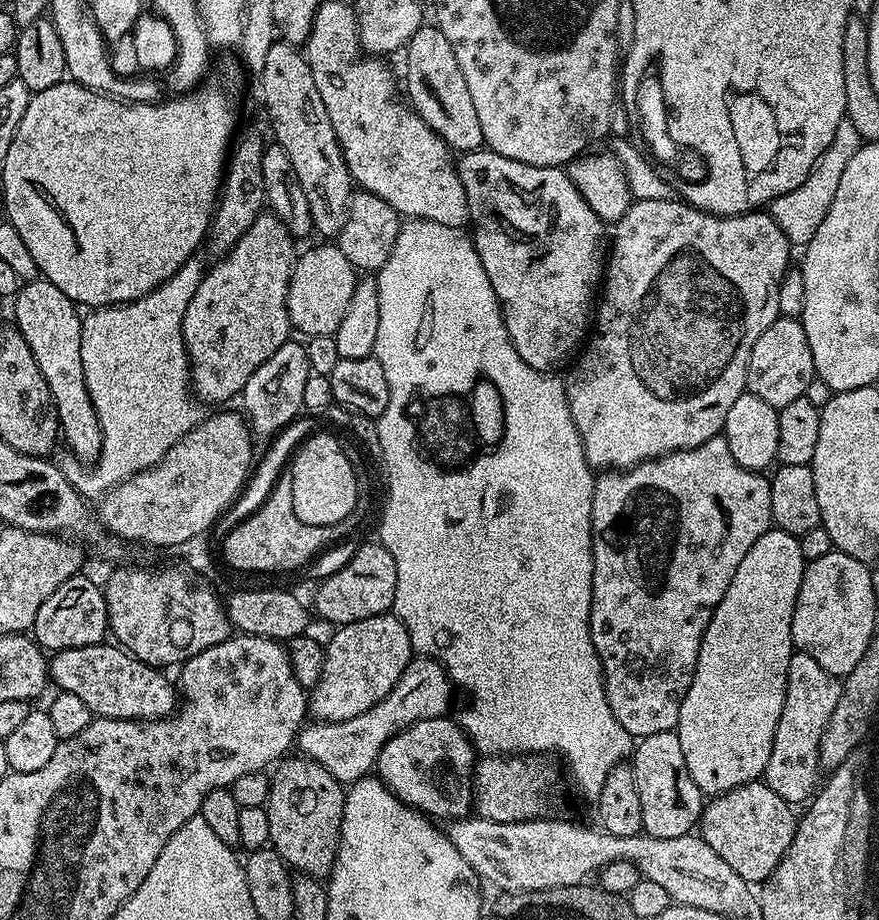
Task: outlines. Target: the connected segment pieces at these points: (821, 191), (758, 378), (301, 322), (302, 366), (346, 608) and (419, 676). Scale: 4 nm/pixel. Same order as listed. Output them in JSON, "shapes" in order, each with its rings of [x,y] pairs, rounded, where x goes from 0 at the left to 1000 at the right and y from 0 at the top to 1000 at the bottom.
{"shapes":[[[[961,129],[953,133],[953,141],[944,154],[944,159],[929,174],[922,185],[917,198],[908,202],[908,207],[899,207],[899,211],[890,211],[890,215],[881,215],[876,223],[876,234],[890,246],[890,254],[894,254],[898,266],[914,267],[931,254],[931,246],[935,246],[940,233],[944,233],[944,220],[949,220],[949,210],[953,208],[953,198],[962,186],[967,172],[976,167],[981,153],[976,141],[972,141],[972,133]]],[[[887,343],[867,359],[858,380],[853,380],[850,425],[886,446],[912,430],[927,409],[926,385],[922,385],[922,372],[917,372],[917,359],[909,347]]],[[[364,263],[361,270],[352,274],[342,273],[337,279],[328,308],[328,345],[333,358],[338,362],[341,360],[340,364],[346,367],[381,366],[385,350],[392,345],[398,324],[403,324],[406,303],[407,293],[381,264]]],[[[329,367],[289,407],[284,407],[284,415],[280,415],[275,427],[278,443],[275,448],[281,453],[283,465],[288,475],[298,476],[304,480],[316,473],[321,466],[342,451],[346,443],[344,428],[347,427],[347,418],[350,409],[355,408],[353,393],[349,391],[348,377],[340,368]]],[[[424,589],[424,591],[414,591],[410,597],[406,598],[405,601],[402,602],[400,605],[397,607],[396,610],[392,611],[391,614],[388,615],[387,618],[383,620],[379,626],[373,626],[369,630],[369,636],[365,637],[364,640],[359,643],[359,661],[357,657],[357,665],[365,670],[369,674],[374,674],[378,677],[378,680],[386,680],[388,678],[397,678],[398,676],[407,676],[412,672],[425,672],[427,670],[436,670],[438,666],[443,664],[446,660],[446,655],[448,654],[448,641],[451,640],[451,634],[453,633],[453,624],[448,620],[448,607],[444,607],[444,598],[439,598],[436,591],[431,589]]],[[[481,711],[474,712],[462,724],[457,737],[453,737],[444,754],[439,754],[439,759],[435,759],[430,767],[421,767],[416,776],[407,776],[407,780],[398,780],[394,785],[355,785],[342,791],[339,801],[340,816],[357,828],[371,833],[371,837],[375,837],[375,841],[388,853],[399,854],[427,836],[435,811],[439,811],[439,807],[448,798],[477,783],[509,779],[514,752],[516,753],[516,745],[505,725]]]]}

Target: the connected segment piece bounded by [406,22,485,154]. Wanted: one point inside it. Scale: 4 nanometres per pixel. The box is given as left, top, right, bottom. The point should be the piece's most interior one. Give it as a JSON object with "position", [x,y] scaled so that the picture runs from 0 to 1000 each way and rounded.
{"position":[499,102]}

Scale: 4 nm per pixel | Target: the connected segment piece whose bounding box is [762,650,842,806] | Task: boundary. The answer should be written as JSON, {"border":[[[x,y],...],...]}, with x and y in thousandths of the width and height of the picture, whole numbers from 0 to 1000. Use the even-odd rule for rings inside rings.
{"border":[[[902,708],[899,728],[894,733],[894,763],[890,767],[890,780],[885,780],[885,793],[881,793],[881,811],[876,811],[876,826],[871,828],[871,837],[867,845],[868,851],[874,852],[876,859],[881,859],[881,863],[885,863],[885,867],[890,867],[895,874],[910,876],[923,871],[934,851],[933,808],[935,798],[944,785],[944,776],[949,776],[949,767],[953,767],[957,747],[957,740],[935,728],[935,724],[931,724],[931,720],[922,715],[922,711]]]}

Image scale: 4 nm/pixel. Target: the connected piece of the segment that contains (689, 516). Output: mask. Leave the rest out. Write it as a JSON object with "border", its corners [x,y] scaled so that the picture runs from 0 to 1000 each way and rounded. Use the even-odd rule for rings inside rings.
{"border":[[[817,473],[799,480],[799,485],[759,491],[758,495],[749,496],[744,500],[733,500],[728,504],[722,504],[713,512],[684,512],[677,518],[677,523],[673,538],[673,658],[669,684],[687,734],[689,763],[694,763],[699,780],[703,780],[703,785],[708,785],[710,792],[721,802],[763,796],[768,792],[771,776],[776,772],[776,759],[780,759],[785,741],[790,737],[803,680],[808,680],[812,663],[821,654],[826,641],[830,641],[830,633],[835,633],[835,624],[840,624],[840,615],[844,615],[844,607],[849,607],[853,593],[858,593],[858,589],[862,589],[862,585],[867,585],[867,580],[871,580],[874,575],[879,573],[876,522],[873,516],[835,502],[830,485],[824,479],[823,473]]]}

